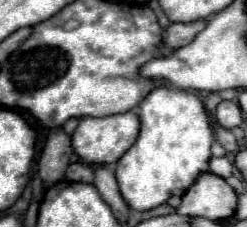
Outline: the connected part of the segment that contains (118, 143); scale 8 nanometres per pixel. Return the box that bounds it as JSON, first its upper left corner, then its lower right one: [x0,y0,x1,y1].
[71,111,139,165]

